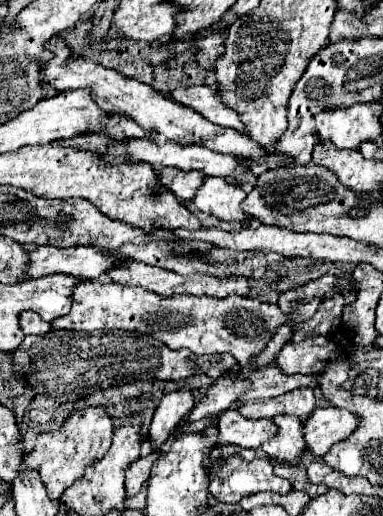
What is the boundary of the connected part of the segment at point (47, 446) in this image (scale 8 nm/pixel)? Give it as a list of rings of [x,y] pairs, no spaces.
[[[89,406],[85,410],[75,410],[67,416],[67,420],[63,420],[59,430],[37,436],[37,444],[29,454],[25,454],[23,466],[41,474],[41,480],[51,498],[61,498],[63,490],[71,486],[71,482],[81,478],[85,474],[85,468],[107,452],[107,448],[111,446],[111,438],[113,418],[107,414],[105,406]]]

